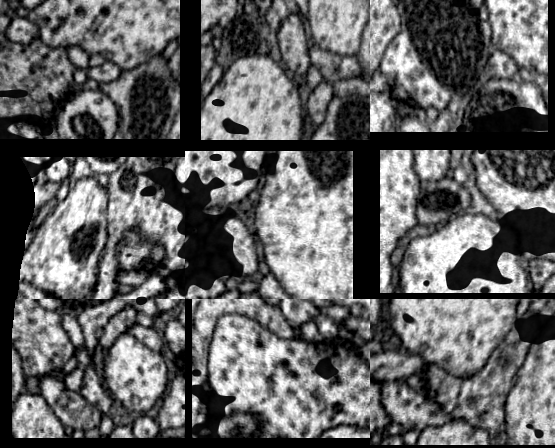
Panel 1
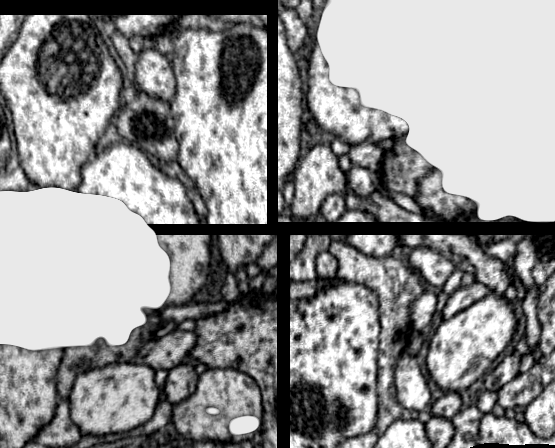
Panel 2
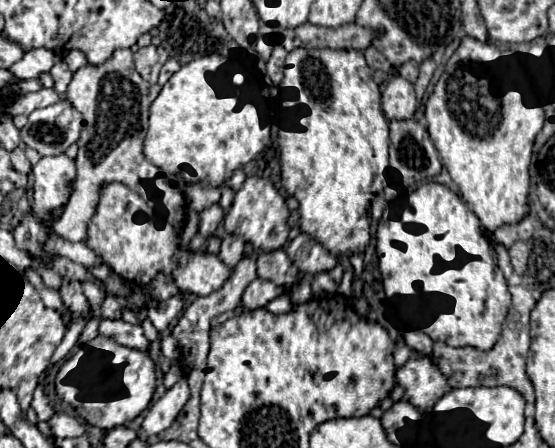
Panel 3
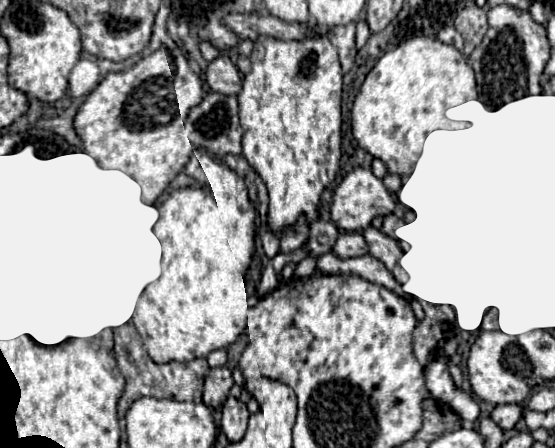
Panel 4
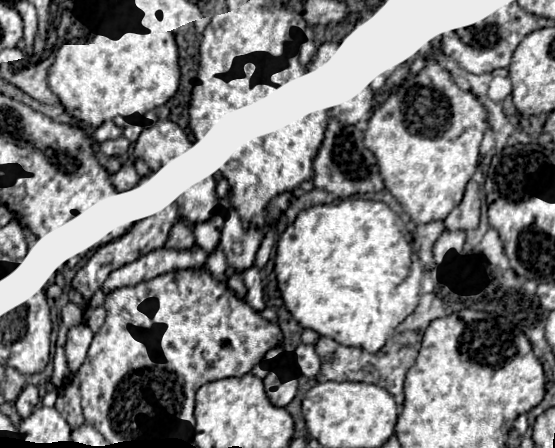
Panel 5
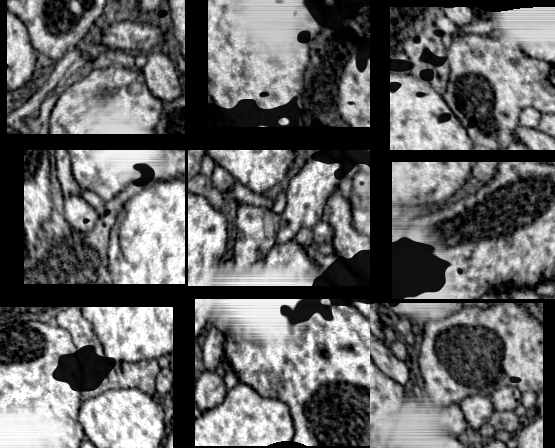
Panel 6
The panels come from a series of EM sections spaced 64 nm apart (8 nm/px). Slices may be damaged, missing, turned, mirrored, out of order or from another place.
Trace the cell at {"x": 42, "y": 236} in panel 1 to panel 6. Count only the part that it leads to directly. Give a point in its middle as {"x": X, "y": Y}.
{"x": 543, "y": 145}

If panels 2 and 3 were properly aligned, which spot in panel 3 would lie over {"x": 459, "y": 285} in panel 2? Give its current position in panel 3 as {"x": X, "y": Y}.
{"x": 141, "y": 327}

